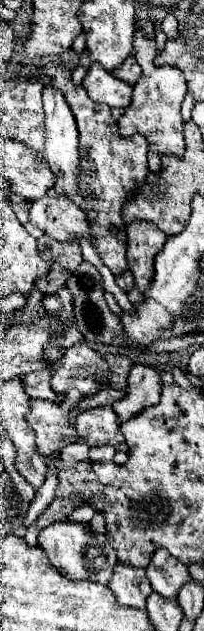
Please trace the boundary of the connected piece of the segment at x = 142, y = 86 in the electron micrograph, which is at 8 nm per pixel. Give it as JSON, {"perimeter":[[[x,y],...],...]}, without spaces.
{"perimeter":[[[143,18],[135,22],[135,58],[143,68],[143,76],[137,80],[133,88],[133,102],[117,122],[119,132],[123,136],[143,134],[151,146],[151,150],[159,154],[175,154],[181,156],[185,152],[184,121],[181,118],[181,102],[187,94],[187,80],[177,66],[157,66],[157,46],[155,46],[155,26],[159,26],[151,18]]]}

